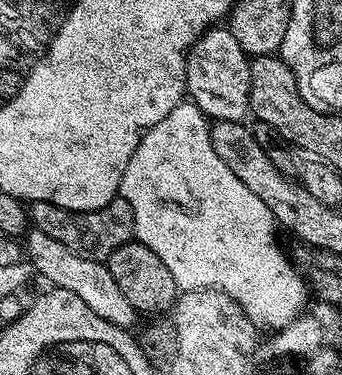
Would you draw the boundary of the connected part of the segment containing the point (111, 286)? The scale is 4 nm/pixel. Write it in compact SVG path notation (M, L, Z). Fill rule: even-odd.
M31 229L26 232L25 255L29 260L34 274L43 279L48 279L52 288L60 287L69 293L77 293L97 317L105 317L113 325L124 329L134 328L137 312L133 305L125 298L125 293L121 293L121 288L117 286L117 281L113 281L113 273L109 273L106 262L92 259L87 255L81 255L78 251L72 251L60 241L55 241L53 237L45 233Z

